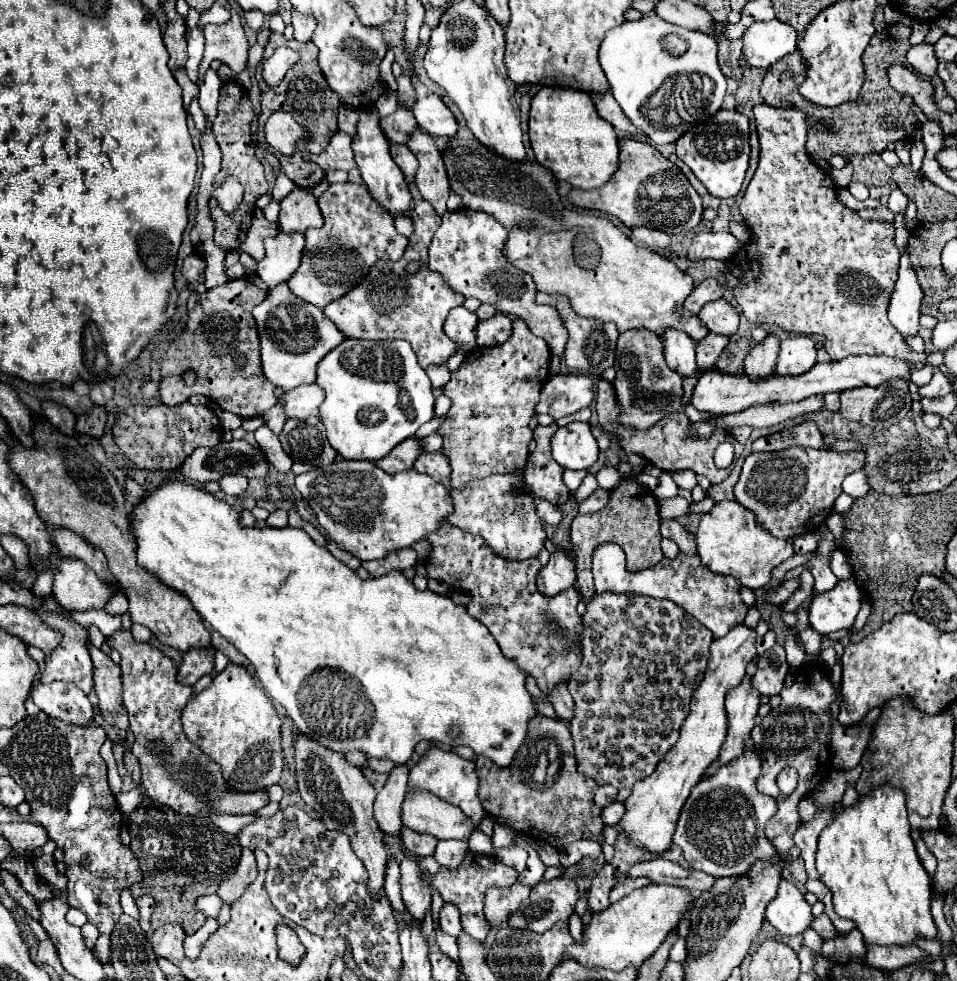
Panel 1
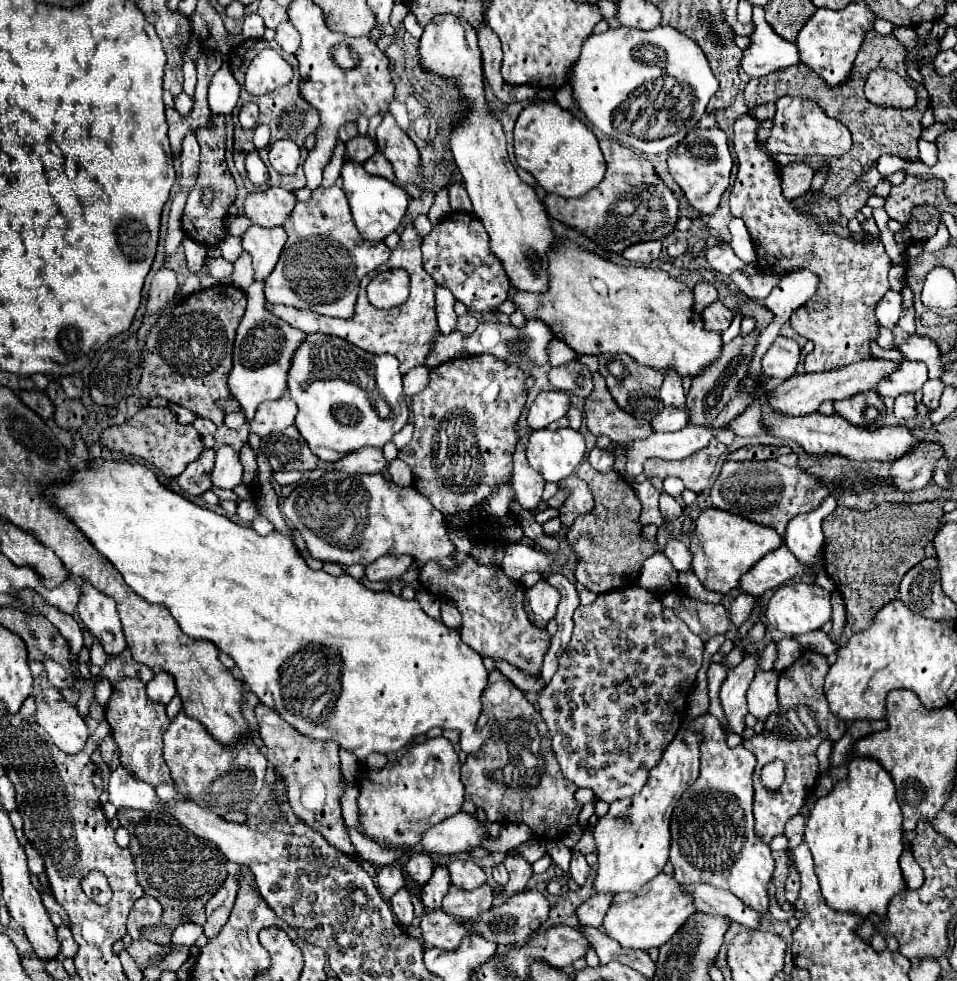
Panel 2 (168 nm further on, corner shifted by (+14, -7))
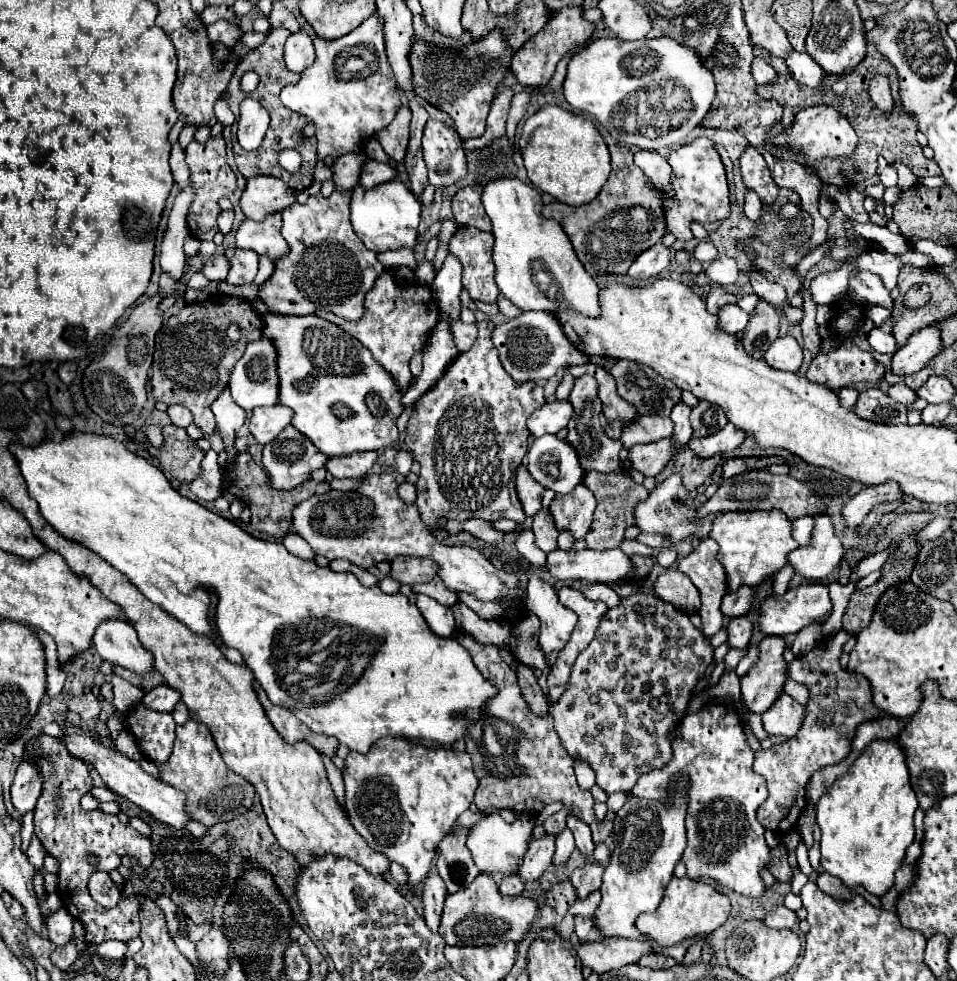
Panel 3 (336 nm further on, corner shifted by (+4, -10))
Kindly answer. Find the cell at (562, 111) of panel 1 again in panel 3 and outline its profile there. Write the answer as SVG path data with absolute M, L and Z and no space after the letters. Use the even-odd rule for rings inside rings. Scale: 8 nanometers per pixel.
M544 106L524 122L522 136L520 136L520 152L522 152L530 182L542 192L552 194L554 198L570 206L582 206L592 202L602 190L610 174L610 154L600 132L594 128L594 124L586 116L572 114L560 106Z

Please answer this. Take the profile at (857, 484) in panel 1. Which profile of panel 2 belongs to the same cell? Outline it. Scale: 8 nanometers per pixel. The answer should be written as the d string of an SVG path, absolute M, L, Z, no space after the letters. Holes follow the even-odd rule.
M826 497L816 511L790 519L784 533L784 543L802 563L806 565L816 563L820 547L824 543L824 533L820 525L822 525L822 519L830 515L834 509L836 509L834 499Z

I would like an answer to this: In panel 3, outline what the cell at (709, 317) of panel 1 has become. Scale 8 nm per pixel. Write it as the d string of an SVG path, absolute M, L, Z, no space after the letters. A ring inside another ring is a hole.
M728 304L728 306L722 306L720 312L718 312L718 324L720 324L720 330L728 332L728 334L736 334L736 332L742 332L748 324L750 316L738 306L738 304Z

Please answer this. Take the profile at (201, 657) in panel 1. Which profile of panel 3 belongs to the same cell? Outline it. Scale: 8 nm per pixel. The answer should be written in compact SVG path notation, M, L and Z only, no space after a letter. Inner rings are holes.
M160 684L154 690L146 692L142 702L146 708L158 710L158 712L172 712L174 706L180 702L180 692L170 688L168 684Z

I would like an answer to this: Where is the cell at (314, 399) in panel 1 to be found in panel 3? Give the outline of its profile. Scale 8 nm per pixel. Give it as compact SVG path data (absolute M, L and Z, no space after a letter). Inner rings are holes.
M270 406L270 408L256 408L250 418L250 434L260 442L272 442L288 424L292 422L292 410L288 406Z

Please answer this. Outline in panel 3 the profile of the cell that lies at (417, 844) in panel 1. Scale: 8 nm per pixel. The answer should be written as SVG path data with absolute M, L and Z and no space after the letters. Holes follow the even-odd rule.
M432 874L426 878L424 882L424 890L422 890L422 904L424 904L424 920L428 924L428 928L432 932L438 930L440 924L440 914L442 914L442 906L444 906L444 898L446 898L446 886L444 880L438 874Z

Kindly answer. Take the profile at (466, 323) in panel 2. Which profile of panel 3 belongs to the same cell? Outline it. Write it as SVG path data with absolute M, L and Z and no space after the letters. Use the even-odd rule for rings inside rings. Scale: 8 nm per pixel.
M452 322L452 334L454 334L458 348L462 348L462 352L466 352L472 348L472 344L478 338L478 326L476 324L464 324L464 322Z

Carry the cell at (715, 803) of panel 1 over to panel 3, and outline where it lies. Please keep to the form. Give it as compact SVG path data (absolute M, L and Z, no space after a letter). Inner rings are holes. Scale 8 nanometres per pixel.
M706 704L700 712L690 714L678 726L678 738L672 742L674 756L662 770L652 770L644 774L636 786L632 788L634 796L662 800L668 792L668 782L674 772L684 772L690 776L690 792L688 792L688 812L686 812L686 836L688 846L682 856L686 864L686 876L692 880L712 878L720 886L750 898L762 898L766 892L766 884L762 880L762 870L770 868L770 848L764 840L764 828L756 818L758 806L766 800L766 782L752 770L754 750L748 746L740 718L736 710L728 704Z

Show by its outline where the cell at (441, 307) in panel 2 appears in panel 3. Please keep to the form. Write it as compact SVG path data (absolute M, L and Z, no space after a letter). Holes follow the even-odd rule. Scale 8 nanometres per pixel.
M446 256L440 272L436 274L436 278L432 282L432 292L438 300L440 312L450 322L460 320L460 310L462 310L462 302L460 302L462 282L460 282L460 276L462 276L460 262L452 256Z

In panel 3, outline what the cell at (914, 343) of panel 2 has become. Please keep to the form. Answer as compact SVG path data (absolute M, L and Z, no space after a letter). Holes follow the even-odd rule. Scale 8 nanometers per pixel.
M872 328L868 334L868 342L876 352L884 352L884 354L894 354L896 348L896 340L892 338L892 334L886 334L882 328Z

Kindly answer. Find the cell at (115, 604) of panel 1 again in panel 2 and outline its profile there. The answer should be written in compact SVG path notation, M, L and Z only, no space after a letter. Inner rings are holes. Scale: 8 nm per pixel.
M86 581L80 583L82 587L86 587L86 595L78 605L80 621L98 639L106 655L120 655L126 649L126 637L116 613L116 603L100 591L94 591L94 587L90 587Z

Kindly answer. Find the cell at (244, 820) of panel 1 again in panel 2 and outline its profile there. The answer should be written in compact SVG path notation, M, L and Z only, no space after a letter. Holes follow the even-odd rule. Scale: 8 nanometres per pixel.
M120 765L110 773L108 781L108 801L116 807L130 807L150 811L158 797L148 783L140 783L130 779L129 773Z

